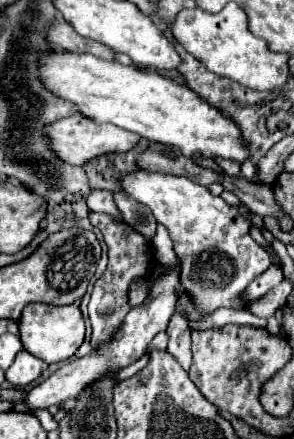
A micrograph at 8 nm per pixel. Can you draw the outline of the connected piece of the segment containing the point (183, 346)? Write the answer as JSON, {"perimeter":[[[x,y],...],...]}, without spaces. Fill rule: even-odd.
{"perimeter":[[[174,311],[172,313],[172,319],[168,323],[168,335],[170,335],[170,341],[168,341],[168,353],[172,353],[176,357],[176,361],[184,367],[185,371],[189,371],[192,363],[192,351],[191,351],[191,333],[190,325],[188,325],[188,319],[184,315],[184,311]]]}

